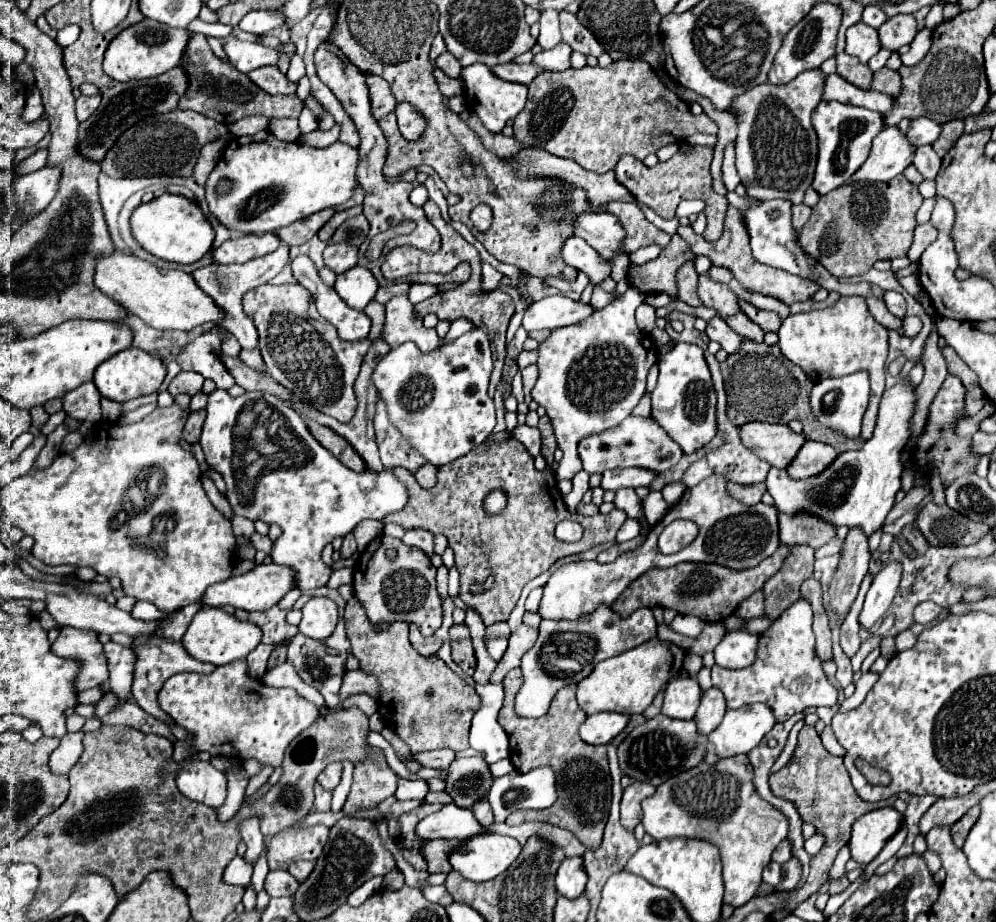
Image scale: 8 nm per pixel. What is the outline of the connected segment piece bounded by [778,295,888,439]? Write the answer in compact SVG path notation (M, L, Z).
M840 297L834 307L816 309L810 313L788 315L778 329L778 347L784 357L802 367L802 371L816 383L824 377L842 377L856 373L858 369L868 371L870 375L870 405L864 413L862 421L862 439L870 439L880 397L884 393L884 373L886 373L886 357L888 357L888 329L874 321L864 297Z

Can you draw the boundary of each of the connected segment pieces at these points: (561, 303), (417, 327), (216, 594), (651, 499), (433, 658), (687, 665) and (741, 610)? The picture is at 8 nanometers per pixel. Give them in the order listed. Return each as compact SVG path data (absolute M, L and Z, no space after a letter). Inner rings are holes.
M552 295L544 297L540 301L534 301L526 313L524 313L524 329L556 329L564 325L574 325L594 313L594 307L590 303L574 301L564 295Z
M406 295L394 297L386 303L384 339L390 343L390 347L398 347L404 341L414 341L422 351L432 351L440 343L436 329L424 327L422 317L416 317L414 303L410 303Z
M260 563L252 571L230 577L222 583L216 583L208 587L208 591L202 597L204 605L210 607L224 607L232 605L234 609L246 609L246 611L264 611L274 607L288 591L296 589L296 571L292 571L288 565L276 565L276 563Z
M650 491L650 495L644 499L644 515L646 515L648 525L654 527L666 511L668 511L668 507L666 507L666 503L662 499L662 493Z
M350 597L344 611L346 635L352 643L352 653L360 661L360 669L378 679L378 713L396 735L408 743L412 753L432 749L468 749L468 729L474 713L480 707L478 693L468 687L438 655L420 655L410 643L410 621L392 625L372 625L364 613L364 605Z
M686 655L684 657L684 669L694 677L700 669L702 669L702 657L698 657L698 655Z
M756 591L756 593L752 593L752 597L744 599L738 605L736 615L744 617L744 619L752 619L752 617L764 615L764 597L762 597L762 591Z

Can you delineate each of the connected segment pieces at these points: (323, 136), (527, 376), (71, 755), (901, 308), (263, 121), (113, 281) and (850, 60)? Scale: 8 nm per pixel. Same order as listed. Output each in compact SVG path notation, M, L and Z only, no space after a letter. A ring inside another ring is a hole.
M336 123L330 131L312 131L306 135L300 135L300 141L312 147L328 147L338 141L338 133L340 133L340 125Z
M530 365L530 367L522 369L522 379L524 379L524 393L526 393L526 397L530 397L530 391L532 391L536 379L538 379L536 365Z
M76 731L76 733L66 733L60 739L58 749L50 755L50 767L54 773L68 773L70 767L78 761L82 753L82 737L84 731Z
M884 291L884 303L886 303L886 307L888 307L888 311L892 315L896 315L898 319L904 317L904 313L906 313L906 301L904 301L904 297L900 293L896 293L896 291Z
M252 115L252 117L244 117L232 125L228 125L228 129L236 135L236 137L242 137L242 135L256 135L258 131L264 131L268 129L268 119L266 117L258 117L258 115Z
M112 253L110 257L104 257L96 265L94 285L120 303L128 313L134 313L140 317L146 325L154 329L178 329L178 331L192 331L200 325L214 325L222 327L226 313L212 303L212 297L208 297L196 281L192 281L190 273L184 271L168 271L158 269L150 265L148 261L142 261L134 255L122 255Z
M838 53L836 55L836 73L860 89L870 89L872 71L868 65L862 65L856 57Z

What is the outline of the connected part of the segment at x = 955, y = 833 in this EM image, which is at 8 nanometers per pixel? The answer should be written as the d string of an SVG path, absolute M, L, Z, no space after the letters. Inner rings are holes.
M976 805L976 807L972 807L960 821L956 821L956 823L950 827L950 829L952 829L952 839L954 839L954 843L956 843L958 847L964 845L964 839L966 839L966 835L970 833L972 825L976 823L978 815L980 815L980 807Z

